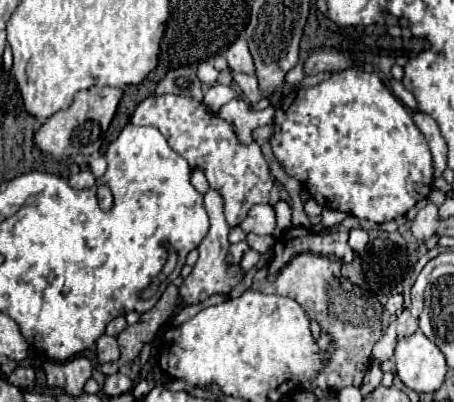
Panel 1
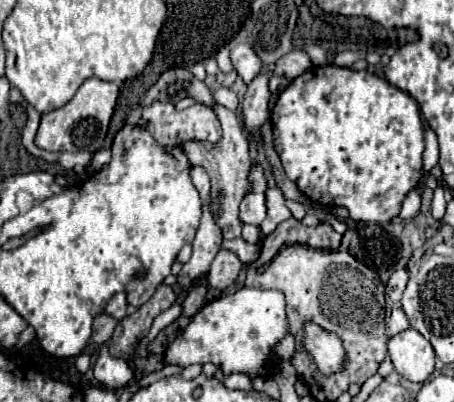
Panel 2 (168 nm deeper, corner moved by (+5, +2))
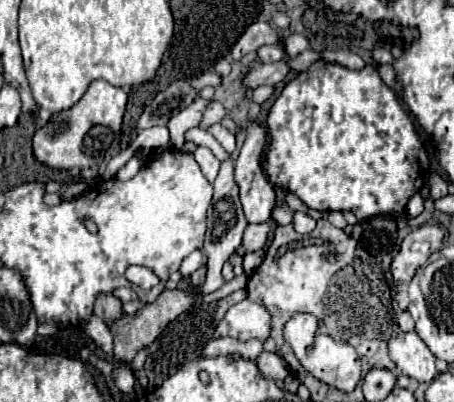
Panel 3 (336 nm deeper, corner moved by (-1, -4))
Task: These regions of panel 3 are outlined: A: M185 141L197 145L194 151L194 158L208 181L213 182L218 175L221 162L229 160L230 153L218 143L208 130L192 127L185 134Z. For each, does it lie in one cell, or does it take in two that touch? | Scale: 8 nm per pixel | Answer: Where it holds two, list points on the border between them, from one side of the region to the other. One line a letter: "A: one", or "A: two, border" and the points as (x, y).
A: two, border (197, 146), (206, 146), (220, 162)

